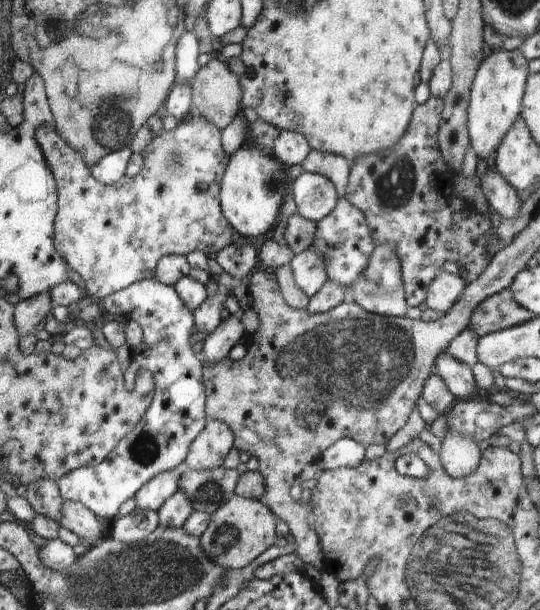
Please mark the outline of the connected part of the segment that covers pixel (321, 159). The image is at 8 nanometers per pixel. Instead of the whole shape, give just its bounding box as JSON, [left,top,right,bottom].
[302,150,350,197]

